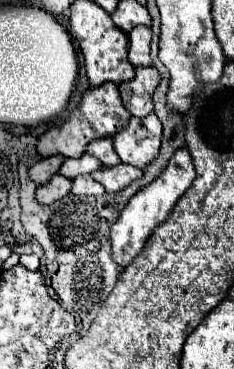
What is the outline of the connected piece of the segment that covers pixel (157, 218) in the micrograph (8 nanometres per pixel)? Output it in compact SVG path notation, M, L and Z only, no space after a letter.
M186 148L178 150L178 154L174 154L174 158L168 162L164 174L154 180L152 186L144 186L138 194L134 194L134 198L130 198L130 202L126 204L126 208L122 210L118 222L112 226L110 230L110 240L112 240L112 260L116 262L118 270L122 272L146 246L148 238L152 236L154 228L162 222L166 222L166 218L170 216L172 208L176 206L178 198L192 186L194 182L194 164L192 164L192 156Z

